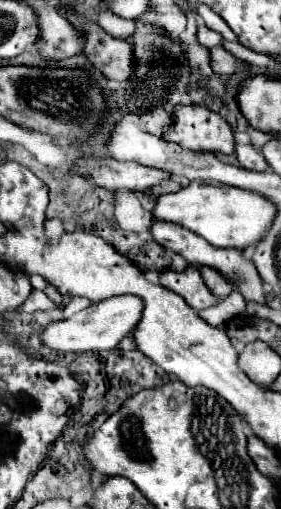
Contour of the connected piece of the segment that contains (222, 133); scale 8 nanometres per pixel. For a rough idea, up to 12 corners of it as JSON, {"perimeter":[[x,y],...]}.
{"perimeter":[[180,104],[164,140],[234,152],[232,128],[206,106]]}

